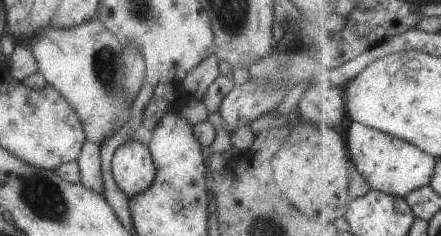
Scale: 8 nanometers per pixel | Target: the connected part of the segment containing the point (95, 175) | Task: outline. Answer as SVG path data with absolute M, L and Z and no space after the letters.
M84 142L75 159L79 182L90 191L102 197L102 178L100 178L100 145Z

